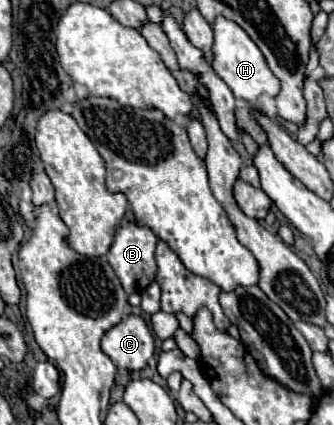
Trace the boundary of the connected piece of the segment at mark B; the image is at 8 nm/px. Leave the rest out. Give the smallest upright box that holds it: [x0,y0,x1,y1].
[106,222,158,294]

